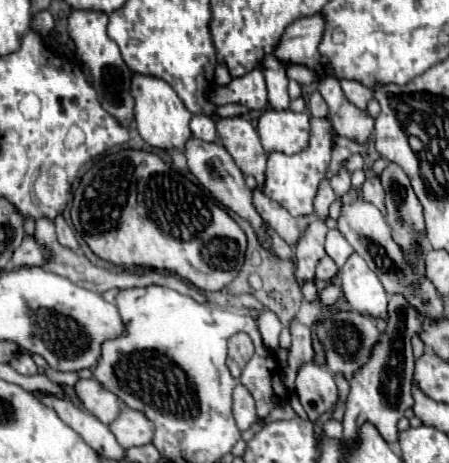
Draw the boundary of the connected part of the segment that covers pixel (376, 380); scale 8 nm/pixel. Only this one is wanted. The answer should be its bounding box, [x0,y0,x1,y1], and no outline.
[343,295,421,441]

